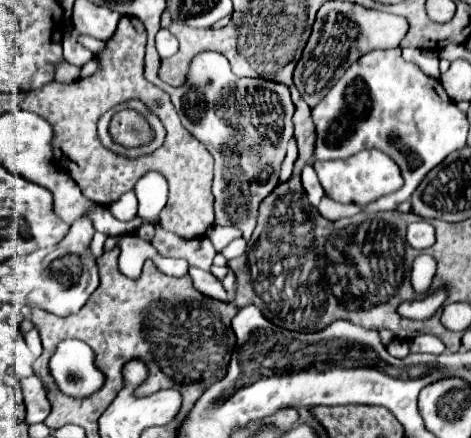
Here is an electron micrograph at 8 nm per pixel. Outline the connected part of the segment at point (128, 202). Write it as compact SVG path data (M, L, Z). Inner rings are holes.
M134 191L122 195L116 203L110 205L110 211L116 219L120 221L128 221L128 219L134 219L136 217L136 209L138 209L138 201L136 201L136 195Z

